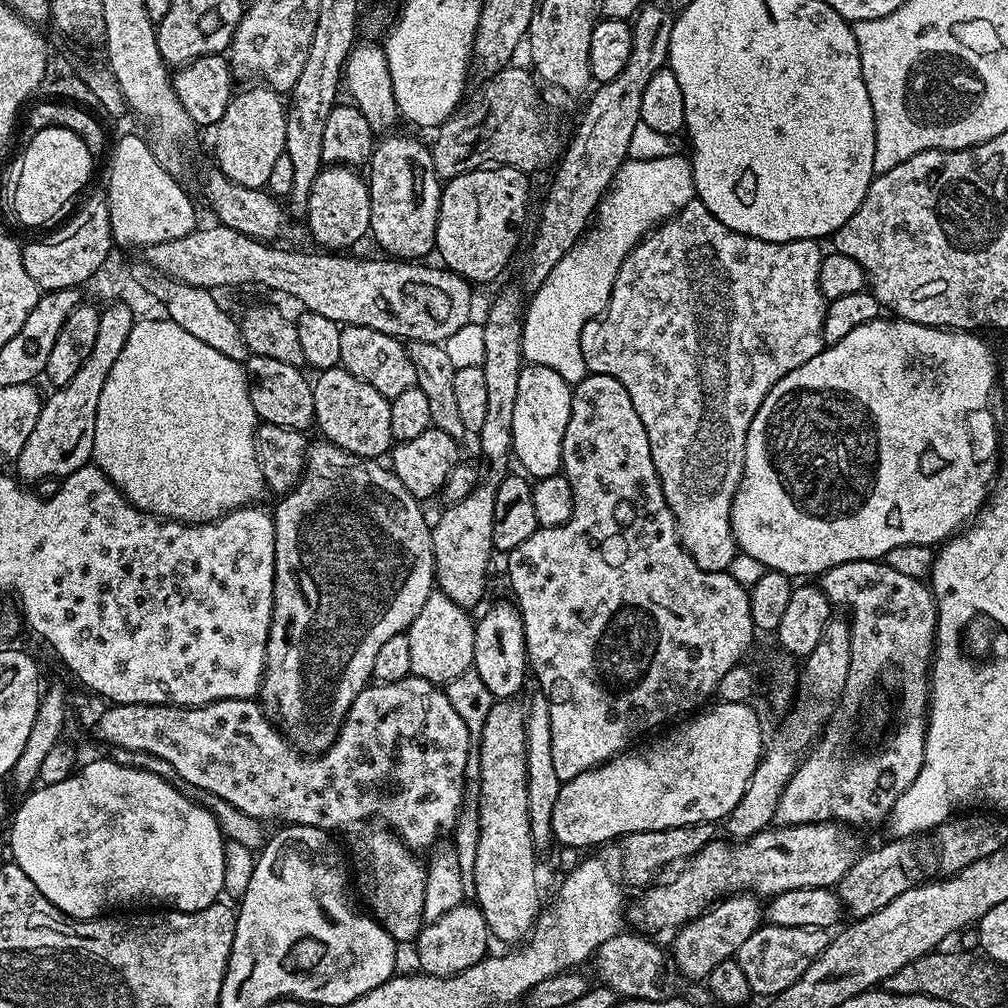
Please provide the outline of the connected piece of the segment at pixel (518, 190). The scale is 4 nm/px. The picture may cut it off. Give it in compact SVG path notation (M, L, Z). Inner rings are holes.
M485 166L475 168L469 172L464 172L461 176L455 176L453 180L447 181L443 185L440 194L440 209L438 210L438 226L436 227L436 247L435 251L440 252L443 267L449 268L452 272L457 272L459 276L471 282L473 285L488 284L491 280L496 280L504 272L504 267L508 264L508 259L512 256L512 251L516 248L516 243L520 240L520 223L528 216L528 180L529 173L520 172L517 168L505 168L503 166Z

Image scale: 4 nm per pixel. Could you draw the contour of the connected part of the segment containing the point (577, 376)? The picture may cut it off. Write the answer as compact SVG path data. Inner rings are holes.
M687 155L652 156L649 160L635 160L635 158L625 160L624 165L617 170L616 177L613 178L611 186L608 187L608 191L604 193L604 199L601 200L600 207L596 210L594 223L587 229L586 235L581 239L579 244L575 244L575 246L564 255L562 262L558 262L558 266L554 266L554 270L550 270L546 282L542 282L540 289L531 293L530 299L527 301L523 319L524 341L522 342L525 361L530 364L537 364L538 366L550 366L550 370L558 370L558 374L562 374L562 378L566 378L566 382L573 386L575 386L580 380L583 380L585 376L589 375L589 370L586 366L586 358L582 354L582 346L580 345L582 330L590 321L604 315L604 310L608 307L608 303L610 302L610 294L612 293L612 287L614 286L614 278L618 274L622 262L630 254L630 250L634 250L634 246L639 244L653 228L657 228L660 224L663 224L665 220L669 220L672 216L679 214L695 196L696 183L694 182L694 174L692 173L692 161Z

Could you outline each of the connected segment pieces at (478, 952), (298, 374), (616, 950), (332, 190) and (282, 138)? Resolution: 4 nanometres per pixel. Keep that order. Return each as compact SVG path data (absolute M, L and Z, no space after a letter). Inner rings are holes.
M465 902L454 906L442 918L431 920L421 928L414 941L416 960L420 963L419 971L425 976L457 976L470 966L474 966L489 955L488 940L490 929L486 926L486 918L475 903Z
M249 355L243 361L244 371L248 373L248 393L256 411L257 421L274 426L286 426L295 432L307 433L315 425L313 381L303 376L300 368L290 366L290 362L278 362L275 358L262 358Z
M622 930L619 935L602 942L596 951L594 965L596 964L596 972L600 975L599 983L615 992L617 997L626 1000L669 999L673 995L672 987L675 986L677 977L668 976L665 949L663 952L654 941L628 931Z
M325 166L320 169L314 186L310 186L306 225L319 247L324 250L348 250L351 244L369 235L370 194L368 181L348 166Z
M248 86L245 92L237 91L226 106L220 123L215 125L216 156L218 167L226 178L238 182L238 186L264 188L270 173L274 171L274 161L285 156L286 146L286 104L281 93L267 86Z

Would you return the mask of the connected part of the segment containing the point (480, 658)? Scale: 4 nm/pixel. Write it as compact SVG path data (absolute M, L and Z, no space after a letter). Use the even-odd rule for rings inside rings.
M500 602L490 607L475 623L473 669L484 681L495 699L513 699L518 696L528 679L524 623L519 609L513 603Z

